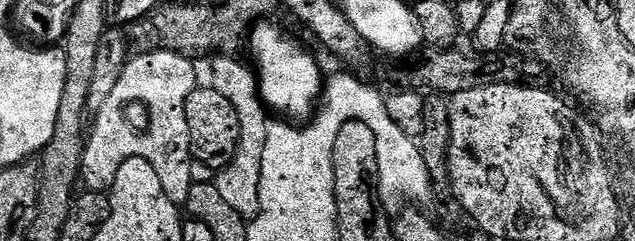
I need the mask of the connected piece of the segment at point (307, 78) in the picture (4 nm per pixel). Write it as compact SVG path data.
M262 20L251 31L251 46L253 42L253 54L257 57L255 70L259 75L261 101L274 115L288 116L293 120L308 119L323 94L321 70L317 67L316 60L307 51L301 50L295 39L281 34L280 28L271 23L272 21Z

